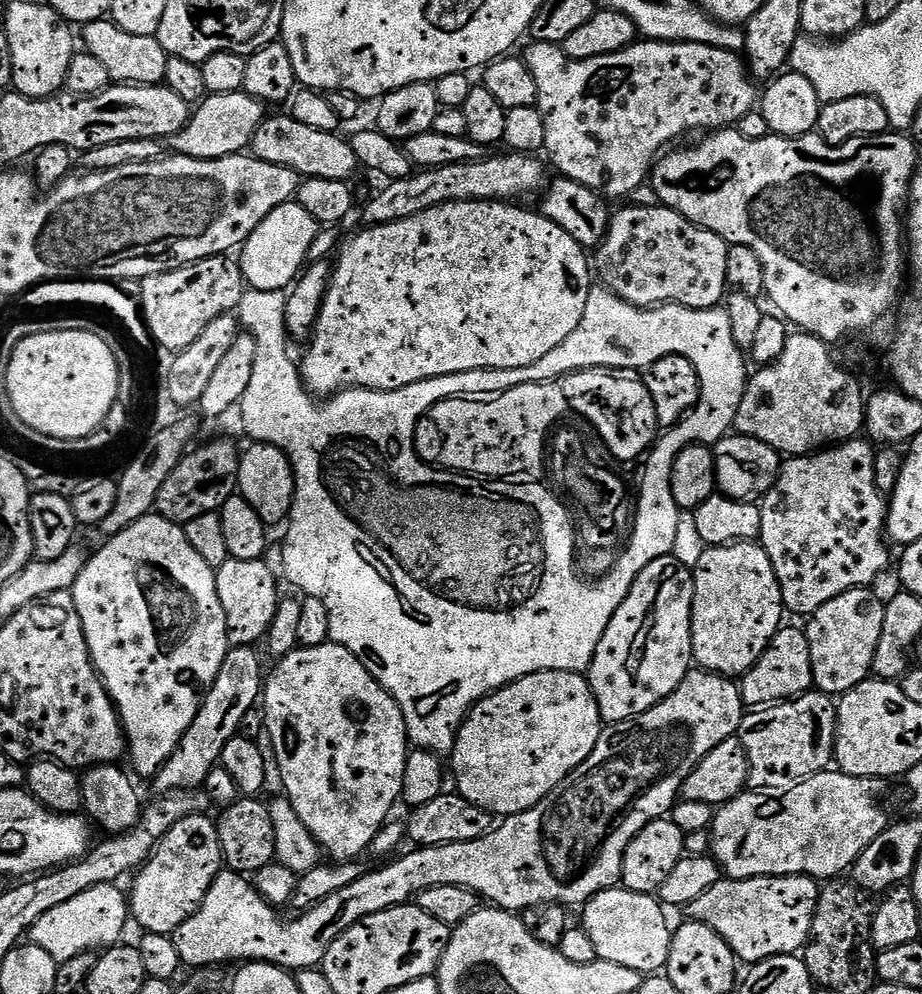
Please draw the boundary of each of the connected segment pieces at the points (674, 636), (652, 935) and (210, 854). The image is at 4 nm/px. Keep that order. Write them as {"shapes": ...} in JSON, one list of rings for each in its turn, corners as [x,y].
{"shapes":[[[[674,555],[663,556],[634,582],[630,594],[618,606],[602,642],[588,667],[586,679],[598,702],[600,719],[605,725],[633,720],[662,702],[687,678],[693,667],[692,607],[696,577]]],[[[623,886],[608,888],[583,905],[582,926],[594,942],[597,957],[618,966],[630,966],[642,974],[656,974],[667,965],[673,929],[668,928],[665,909],[655,895],[630,892]]],[[[207,815],[182,818],[178,826],[174,826],[162,837],[155,852],[148,857],[148,863],[135,873],[136,881],[132,884],[132,896],[130,892],[130,916],[135,923],[137,920],[141,924],[144,932],[172,936],[176,929],[182,926],[182,922],[186,922],[198,911],[214,878],[222,871],[224,855],[218,838],[216,820],[208,819]]]]}

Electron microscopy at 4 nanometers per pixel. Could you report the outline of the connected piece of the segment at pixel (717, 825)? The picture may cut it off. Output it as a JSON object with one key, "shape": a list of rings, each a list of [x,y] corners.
{"shape":[[[825,770],[779,794],[745,791],[717,811],[710,829],[711,855],[733,880],[759,876],[839,877],[890,823],[880,805],[884,784],[880,778]]]}

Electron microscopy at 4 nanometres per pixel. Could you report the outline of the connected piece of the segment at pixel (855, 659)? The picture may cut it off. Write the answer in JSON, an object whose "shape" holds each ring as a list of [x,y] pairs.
{"shape":[[[871,587],[852,588],[836,596],[826,606],[813,612],[806,624],[812,678],[815,687],[825,694],[843,694],[869,679],[878,638],[882,638],[885,601],[872,593]]]}

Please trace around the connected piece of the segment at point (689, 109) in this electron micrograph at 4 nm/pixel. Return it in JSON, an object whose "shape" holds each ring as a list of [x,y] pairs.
{"shape":[[[641,39],[630,47],[624,48],[621,52],[606,54],[602,58],[590,58],[589,60],[572,60],[565,54],[563,47],[558,44],[538,44],[529,43],[529,48],[522,52],[522,58],[526,66],[530,66],[530,74],[534,74],[534,82],[538,82],[540,87],[540,113],[547,120],[546,142],[544,152],[552,159],[551,167],[557,168],[559,175],[565,180],[573,180],[590,190],[594,190],[599,196],[615,202],[619,196],[628,196],[631,192],[636,192],[640,187],[645,187],[650,173],[658,157],[669,146],[675,145],[683,132],[700,132],[705,130],[728,130],[739,125],[746,114],[754,111],[758,104],[758,88],[753,77],[748,71],[747,63],[737,53],[730,50],[718,50],[718,46],[702,46],[701,44],[667,44],[661,40]]]}

